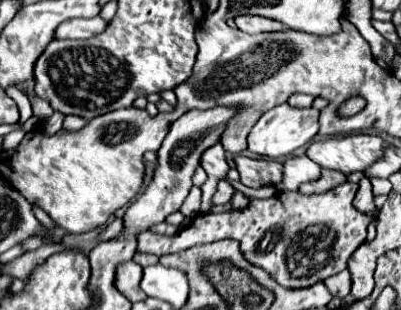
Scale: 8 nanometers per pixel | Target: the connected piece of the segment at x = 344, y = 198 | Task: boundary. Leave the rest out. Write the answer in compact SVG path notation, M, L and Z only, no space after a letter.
M344 182L324 194L312 196L304 196L300 192L276 192L266 200L250 200L248 208L238 212L196 214L192 222L174 236L162 236L150 230L140 232L136 234L136 250L164 256L198 244L232 238L240 244L244 258L266 270L282 288L308 288L342 272L352 252L366 240L372 216L354 208L352 200L356 190L358 184Z

